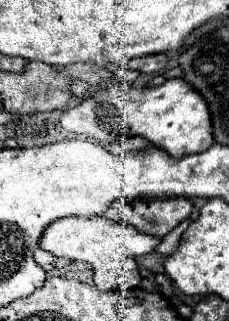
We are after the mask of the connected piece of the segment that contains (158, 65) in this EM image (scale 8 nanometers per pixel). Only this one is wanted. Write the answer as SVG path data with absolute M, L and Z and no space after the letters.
M159 53L159 55L143 55L143 57L133 57L129 61L129 67L141 73L159 73L165 69L167 63L167 55Z

